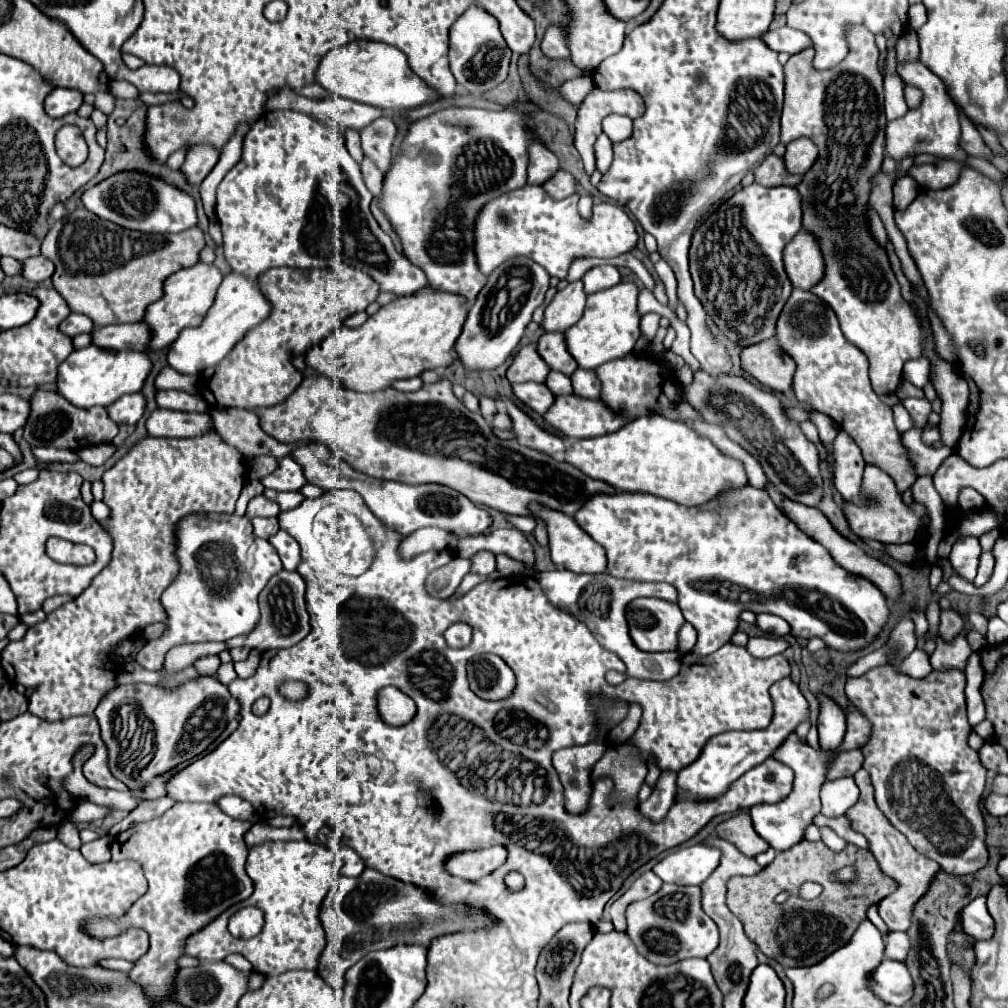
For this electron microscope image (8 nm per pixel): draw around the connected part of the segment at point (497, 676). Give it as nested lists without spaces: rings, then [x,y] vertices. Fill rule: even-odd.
[[[477,655],[467,663],[471,691],[487,701],[507,699],[515,689],[515,675],[505,661],[495,655]]]

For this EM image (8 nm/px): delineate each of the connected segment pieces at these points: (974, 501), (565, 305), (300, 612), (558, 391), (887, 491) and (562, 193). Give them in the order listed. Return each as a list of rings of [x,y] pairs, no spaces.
[[[963,489],[959,495],[959,505],[963,511],[971,511],[971,509],[981,509],[985,503],[983,495],[979,495],[975,489]]]
[[[573,281],[563,291],[557,291],[555,299],[545,309],[541,327],[545,331],[565,331],[575,325],[585,311],[585,297],[583,281]]]
[[[279,571],[261,591],[259,607],[261,607],[259,627],[251,631],[251,635],[227,641],[229,647],[249,647],[259,651],[285,649],[299,643],[309,633],[309,623],[307,623],[309,615],[305,609],[305,581],[299,577],[297,571]]]
[[[549,371],[545,385],[547,385],[555,395],[569,395],[569,393],[573,393],[571,379],[569,379],[567,375],[563,375],[561,371]]]
[[[865,465],[865,475],[863,475],[863,493],[871,497],[869,505],[851,505],[845,503],[845,513],[847,513],[847,521],[853,529],[853,533],[857,533],[863,539],[875,539],[879,543],[893,543],[893,545],[901,545],[901,543],[915,543],[917,541],[917,533],[921,535],[923,529],[929,527],[929,515],[927,509],[919,503],[913,501],[911,507],[907,507],[901,499],[901,493],[897,491],[893,479],[881,471],[875,465]]]
[[[559,171],[559,173],[555,173],[545,185],[543,185],[543,189],[553,197],[553,199],[565,199],[565,197],[569,197],[569,195],[573,195],[575,193],[575,177],[571,175],[571,173],[567,173],[567,171]]]

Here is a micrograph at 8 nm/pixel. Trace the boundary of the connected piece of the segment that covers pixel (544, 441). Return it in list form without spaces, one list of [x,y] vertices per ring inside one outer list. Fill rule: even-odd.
[[[497,397],[501,399],[505,405],[507,405],[507,413],[513,421],[513,431],[517,435],[517,441],[531,447],[531,449],[537,449],[537,451],[543,451],[547,455],[553,455],[557,451],[565,451],[565,441],[553,433],[547,433],[543,431],[525,411],[521,411],[511,399],[507,397]]]

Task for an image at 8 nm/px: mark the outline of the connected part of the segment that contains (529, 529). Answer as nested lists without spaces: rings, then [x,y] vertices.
[[[505,515],[505,519],[519,531],[523,533],[533,533],[535,529],[535,519],[533,517],[521,517],[521,515]]]

